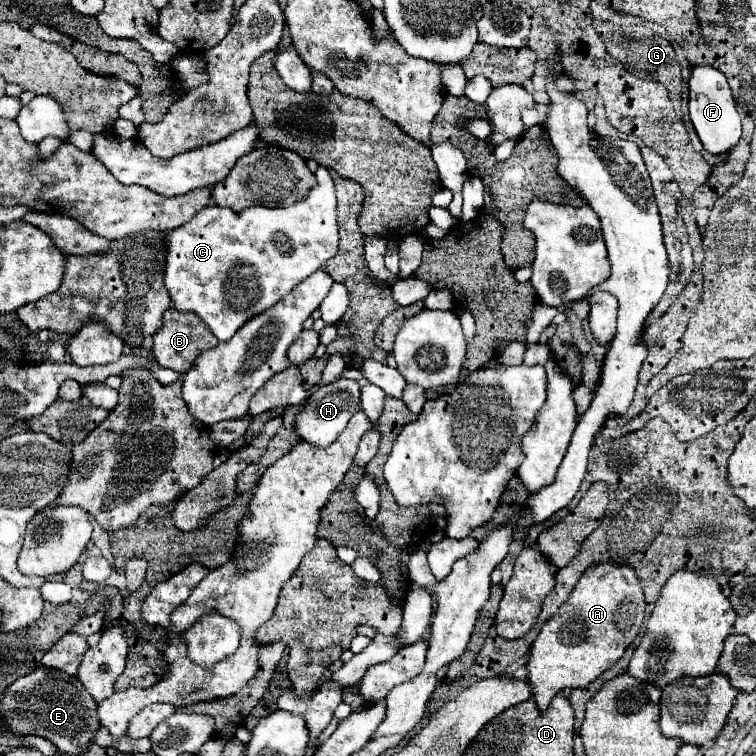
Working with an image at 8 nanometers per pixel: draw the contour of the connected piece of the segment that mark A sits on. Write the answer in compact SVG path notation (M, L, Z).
M589 567L573 587L561 609L545 621L531 645L527 659L527 681L531 699L541 711L565 689L583 689L605 673L633 643L645 615L645 597L639 579L629 567Z

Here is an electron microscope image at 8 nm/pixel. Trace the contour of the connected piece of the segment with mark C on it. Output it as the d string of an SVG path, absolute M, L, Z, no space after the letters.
M319 165L315 191L291 207L247 207L239 213L209 205L185 225L165 233L165 287L173 307L197 313L219 341L227 341L255 315L271 309L305 277L325 267L339 249L337 199L329 169Z

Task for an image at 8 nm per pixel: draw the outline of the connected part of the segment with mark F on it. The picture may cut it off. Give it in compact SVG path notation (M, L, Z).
M697 65L691 69L689 77L689 117L691 123L705 147L711 155L721 155L731 151L741 139L741 117L735 107L735 99L731 95L729 83L725 75L709 65Z

